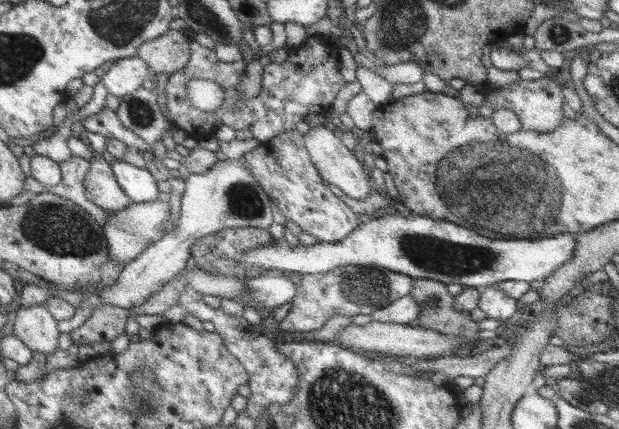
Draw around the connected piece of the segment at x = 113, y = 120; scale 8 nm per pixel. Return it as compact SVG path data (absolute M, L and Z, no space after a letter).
M107 106L104 111L86 118L85 124L89 131L100 133L106 138L126 142L133 151L152 151L152 146L145 139L142 139L141 135L126 127L120 119L119 113L107 108Z

